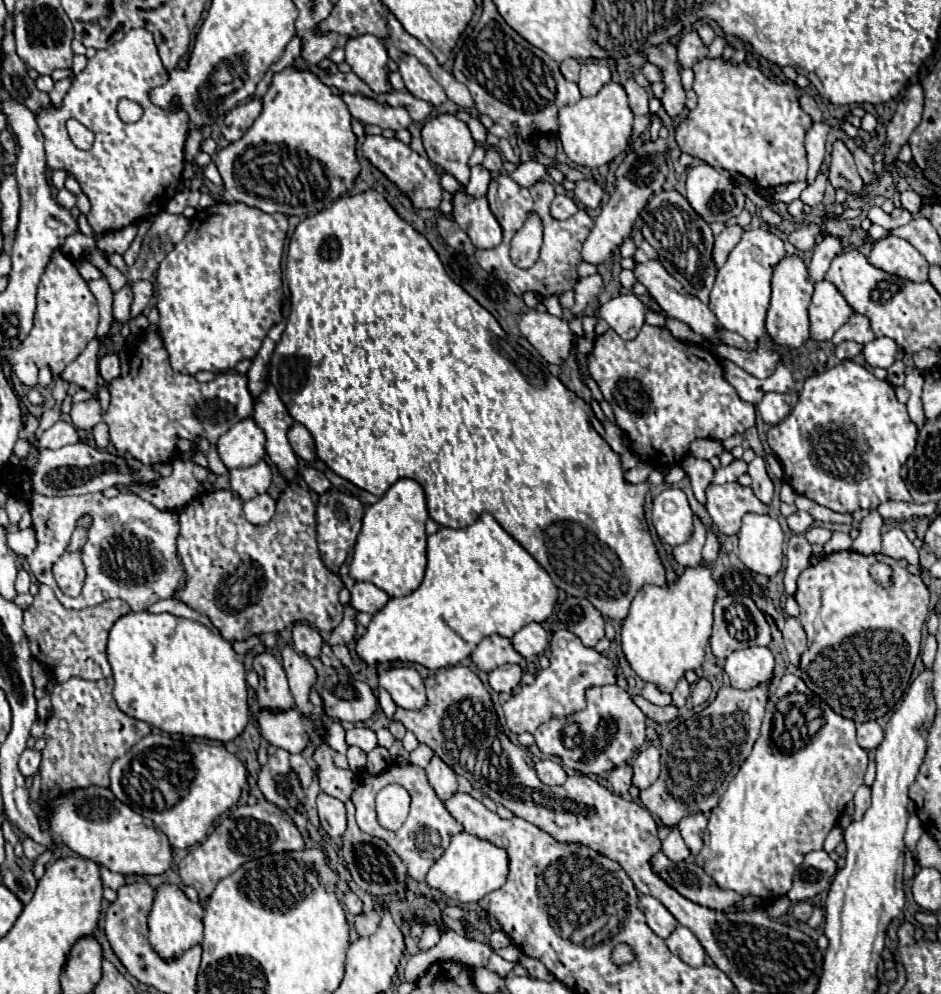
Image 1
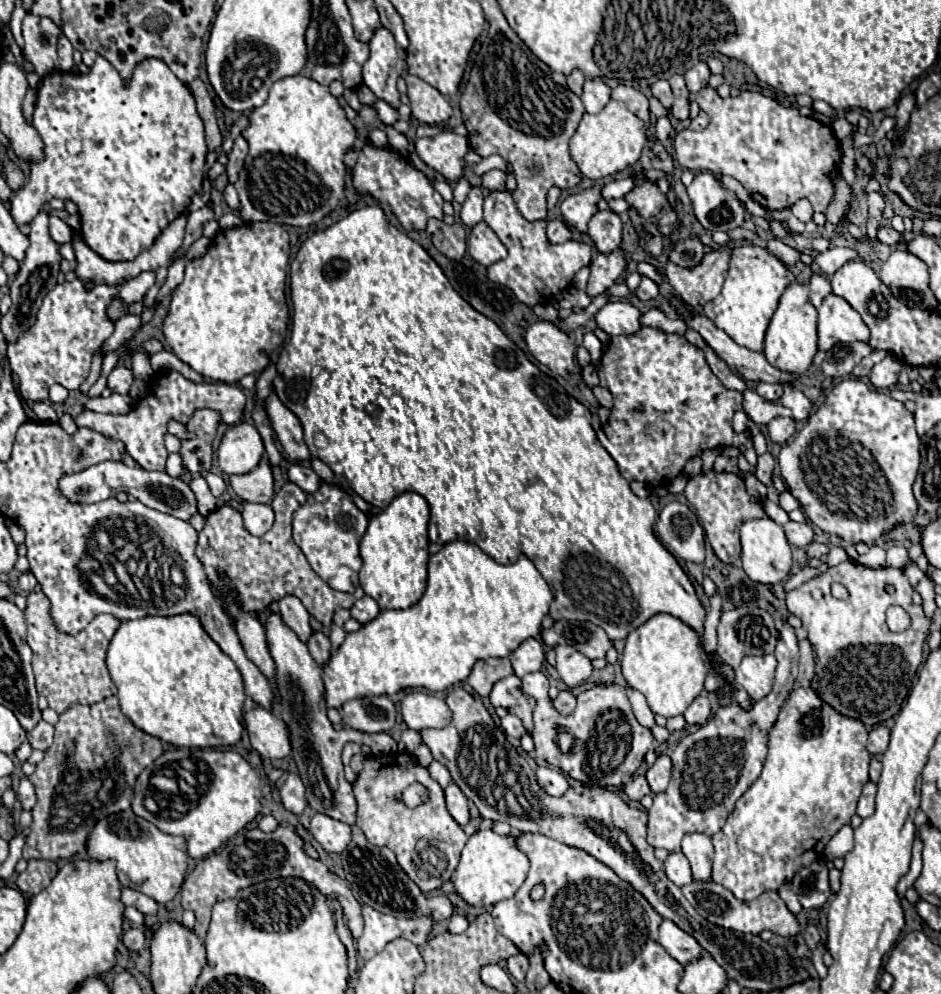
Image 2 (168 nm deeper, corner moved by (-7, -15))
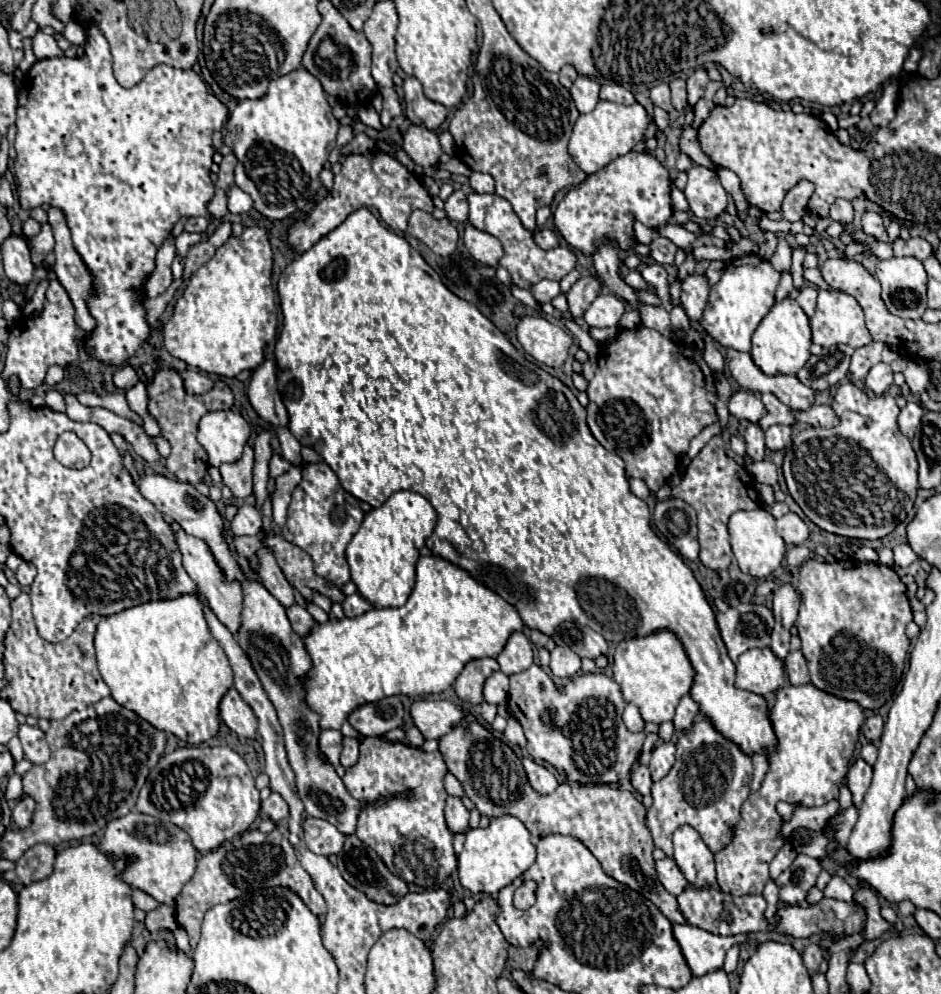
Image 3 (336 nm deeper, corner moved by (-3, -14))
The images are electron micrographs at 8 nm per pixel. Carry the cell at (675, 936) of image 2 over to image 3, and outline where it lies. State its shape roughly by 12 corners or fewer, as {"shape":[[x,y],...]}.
{"shape":[[692,925],[672,933],[694,975],[720,969],[726,951],[747,938]]}

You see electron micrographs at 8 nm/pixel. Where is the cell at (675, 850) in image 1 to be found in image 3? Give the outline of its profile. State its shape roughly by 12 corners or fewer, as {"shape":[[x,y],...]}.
{"shape":[[672,857],[656,861],[660,883],[672,895],[688,885]]}

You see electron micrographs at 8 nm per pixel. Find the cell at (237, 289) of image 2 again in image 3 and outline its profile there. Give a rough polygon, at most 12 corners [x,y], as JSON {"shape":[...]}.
{"shape":[[246,227],[186,283],[176,359],[236,377],[276,339],[274,255]]}

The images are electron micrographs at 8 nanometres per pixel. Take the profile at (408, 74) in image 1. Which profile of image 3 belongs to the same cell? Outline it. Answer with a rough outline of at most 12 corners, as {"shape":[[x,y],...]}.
{"shape":[[416,77],[404,79],[406,117],[438,129],[448,115],[430,101]]}

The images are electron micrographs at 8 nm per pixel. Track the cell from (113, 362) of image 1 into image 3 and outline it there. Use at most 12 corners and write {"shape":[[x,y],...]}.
{"shape":[[130,365],[114,373],[118,389],[130,389],[138,373]]}

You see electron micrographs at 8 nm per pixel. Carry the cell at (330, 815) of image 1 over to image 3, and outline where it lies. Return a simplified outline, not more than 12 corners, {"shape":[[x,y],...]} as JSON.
{"shape":[[306,817],[306,845],[316,855],[340,853],[346,839],[332,823]]}

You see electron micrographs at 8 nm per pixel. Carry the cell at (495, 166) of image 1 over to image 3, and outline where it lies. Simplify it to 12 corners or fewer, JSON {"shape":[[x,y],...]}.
{"shape":[[472,173],[470,187],[476,193],[494,193],[494,177]]}

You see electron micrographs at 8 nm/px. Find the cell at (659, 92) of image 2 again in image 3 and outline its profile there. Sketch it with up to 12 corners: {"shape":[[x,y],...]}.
{"shape":[[664,81],[650,89],[656,107],[667,111],[671,122],[681,115],[670,103],[670,87]]}

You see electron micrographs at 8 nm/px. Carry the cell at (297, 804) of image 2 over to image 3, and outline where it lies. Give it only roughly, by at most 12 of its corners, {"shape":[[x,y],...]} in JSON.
{"shape":[[272,793],[262,801],[264,813],[272,821],[288,819],[288,803]]}

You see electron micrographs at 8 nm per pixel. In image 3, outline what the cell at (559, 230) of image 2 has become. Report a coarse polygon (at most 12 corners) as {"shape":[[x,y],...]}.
{"shape":[[548,227],[536,229],[534,239],[542,249],[558,247],[558,235]]}

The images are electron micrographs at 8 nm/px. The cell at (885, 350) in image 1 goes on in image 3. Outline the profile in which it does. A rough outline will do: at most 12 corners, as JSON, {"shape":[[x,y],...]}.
{"shape":[[878,363],[866,377],[866,387],[882,395],[892,385],[892,369]]}

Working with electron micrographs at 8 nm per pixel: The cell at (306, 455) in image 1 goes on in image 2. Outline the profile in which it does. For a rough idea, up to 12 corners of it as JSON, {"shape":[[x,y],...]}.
{"shape":[[274,390],[264,400],[266,416],[284,452],[308,462],[300,420]]}

